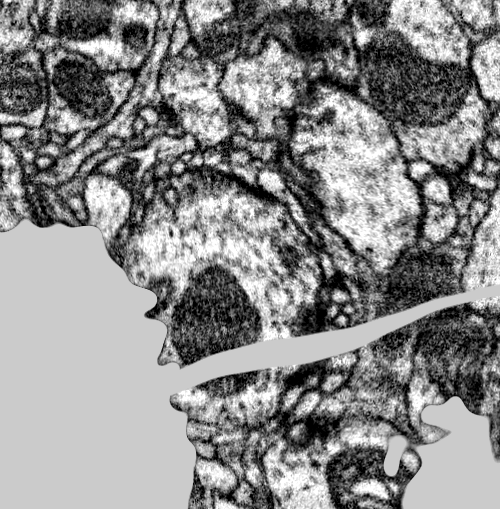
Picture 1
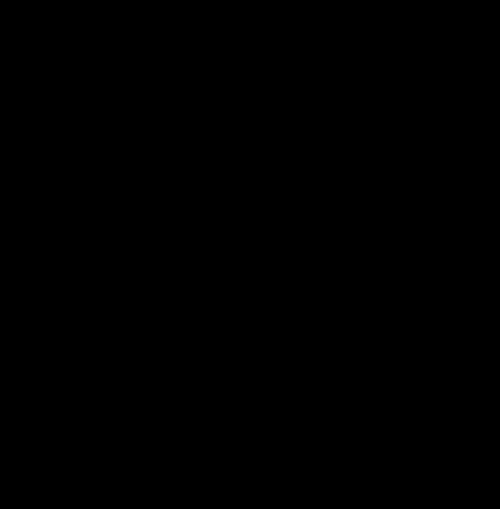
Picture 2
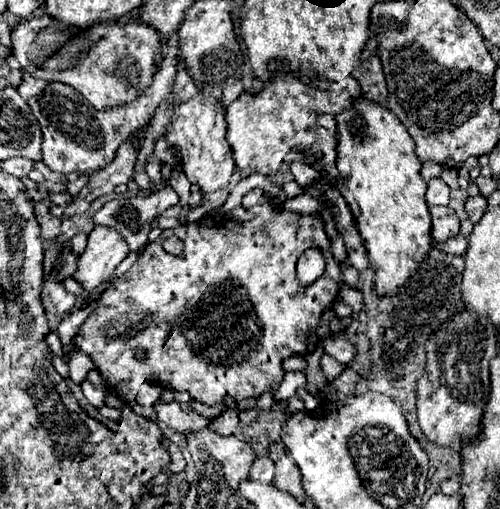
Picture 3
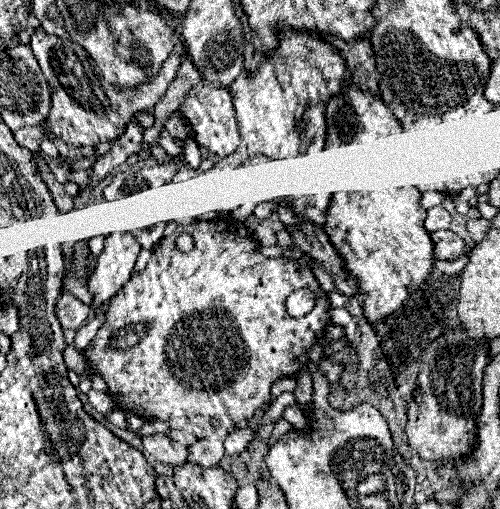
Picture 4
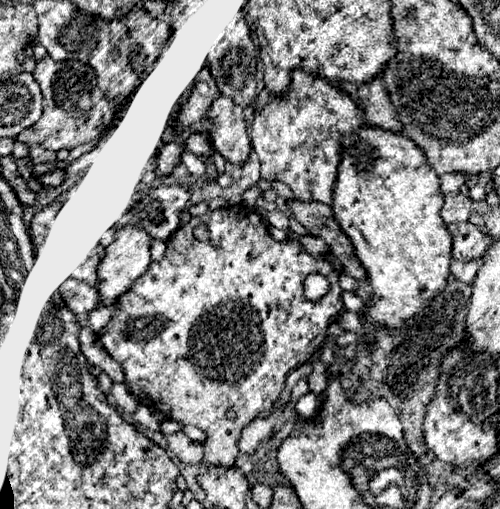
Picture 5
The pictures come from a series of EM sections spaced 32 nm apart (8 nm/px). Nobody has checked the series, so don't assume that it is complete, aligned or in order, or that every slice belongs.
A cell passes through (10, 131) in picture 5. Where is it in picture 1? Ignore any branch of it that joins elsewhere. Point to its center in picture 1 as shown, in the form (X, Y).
(18, 92)

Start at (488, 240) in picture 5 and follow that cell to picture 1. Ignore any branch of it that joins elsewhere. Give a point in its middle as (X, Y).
(443, 220)

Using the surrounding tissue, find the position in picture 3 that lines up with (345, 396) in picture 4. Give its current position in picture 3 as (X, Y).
(354, 380)

